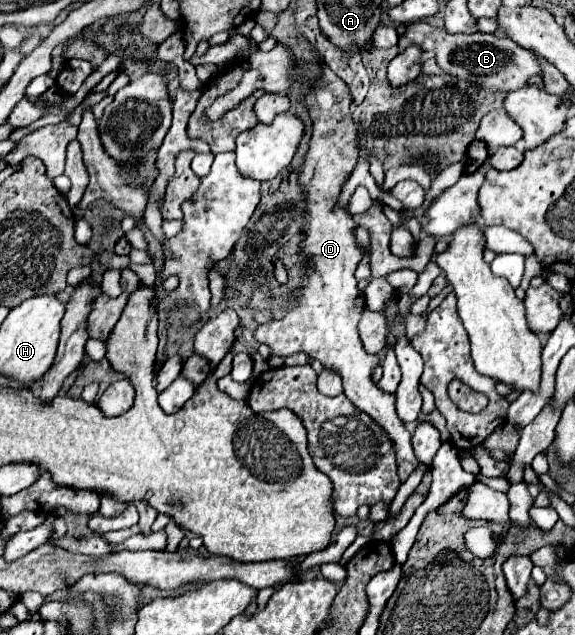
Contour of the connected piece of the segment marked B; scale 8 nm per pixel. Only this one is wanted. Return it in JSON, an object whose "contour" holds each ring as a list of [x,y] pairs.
{"contour":[[[417,21],[417,23],[407,25],[405,33],[401,35],[399,51],[405,51],[409,45],[415,45],[415,43],[419,47],[423,47],[423,51],[433,51],[439,67],[445,73],[457,75],[459,79],[465,79],[465,81],[473,81],[483,89],[515,91],[519,87],[525,87],[529,77],[541,75],[541,69],[539,69],[535,55],[529,49],[519,47],[517,43],[513,43],[507,37],[495,37],[491,33],[449,35],[445,29],[437,29],[429,23]]]}

